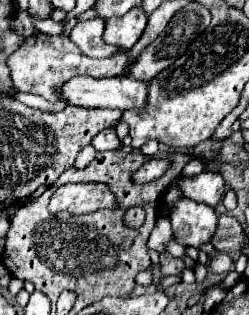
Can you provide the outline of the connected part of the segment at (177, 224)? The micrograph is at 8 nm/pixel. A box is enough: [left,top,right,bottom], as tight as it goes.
[171,198,217,246]

